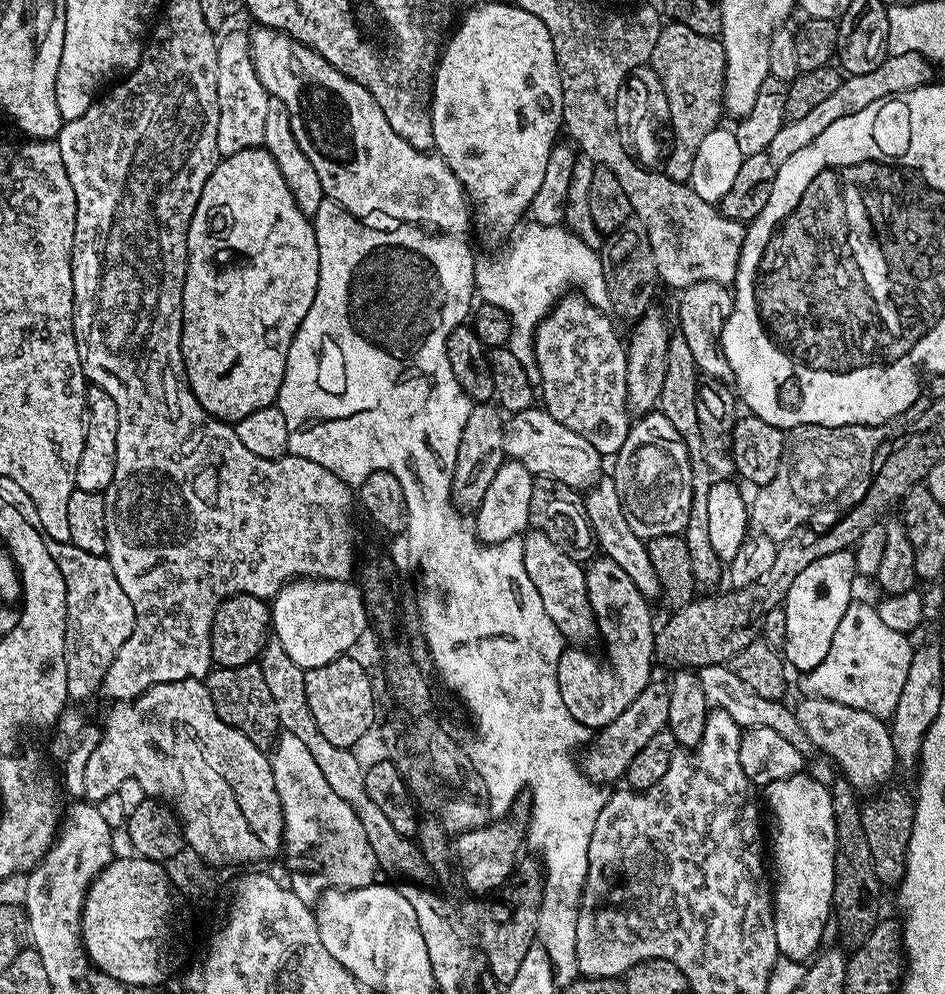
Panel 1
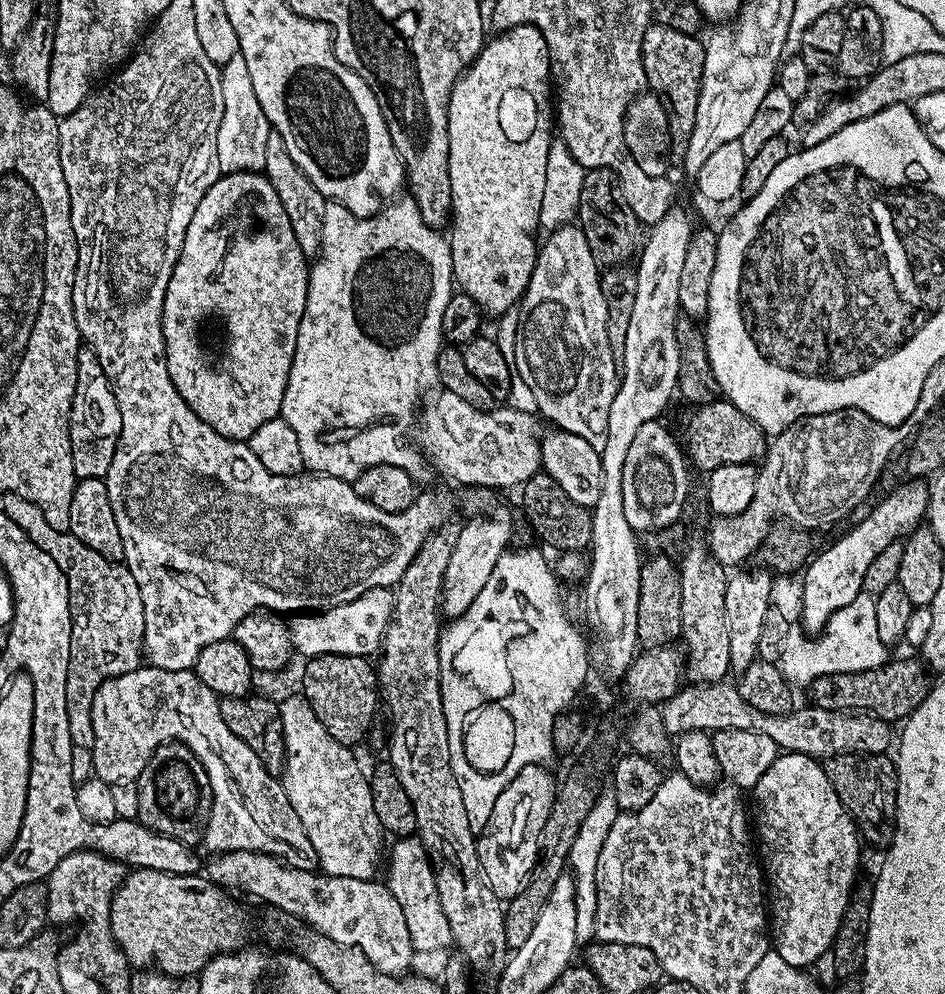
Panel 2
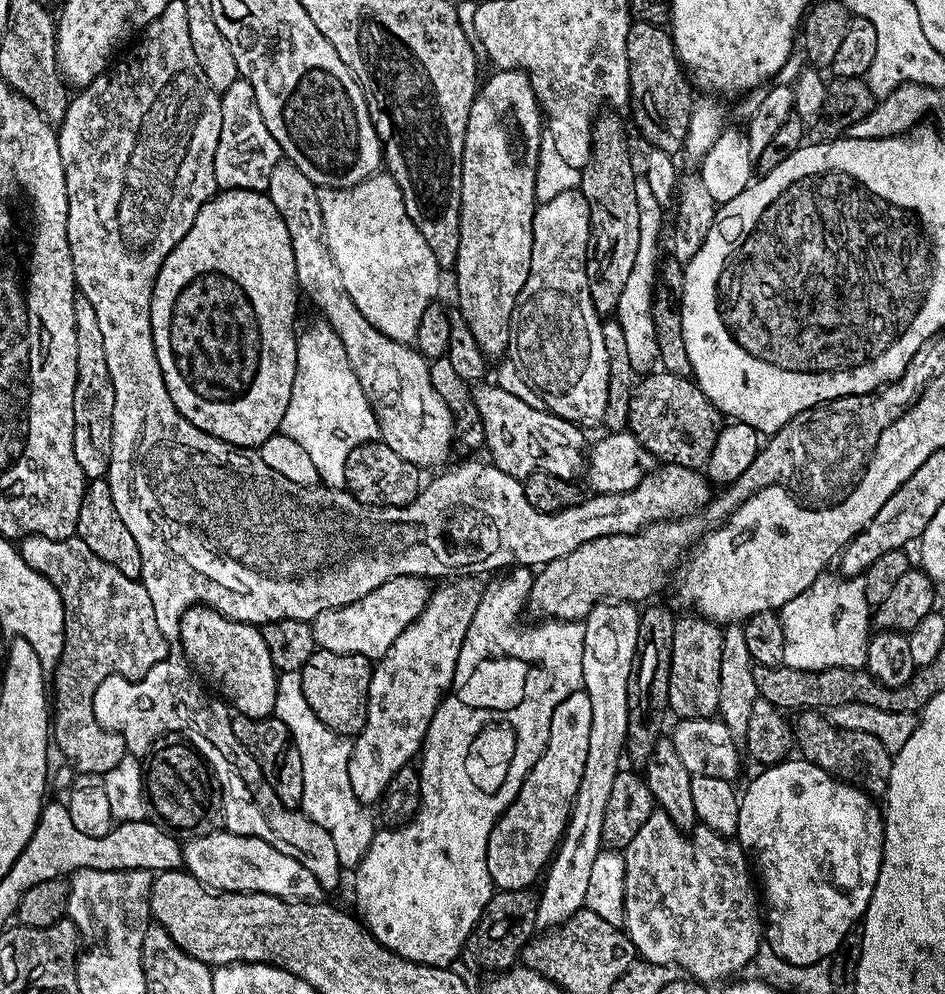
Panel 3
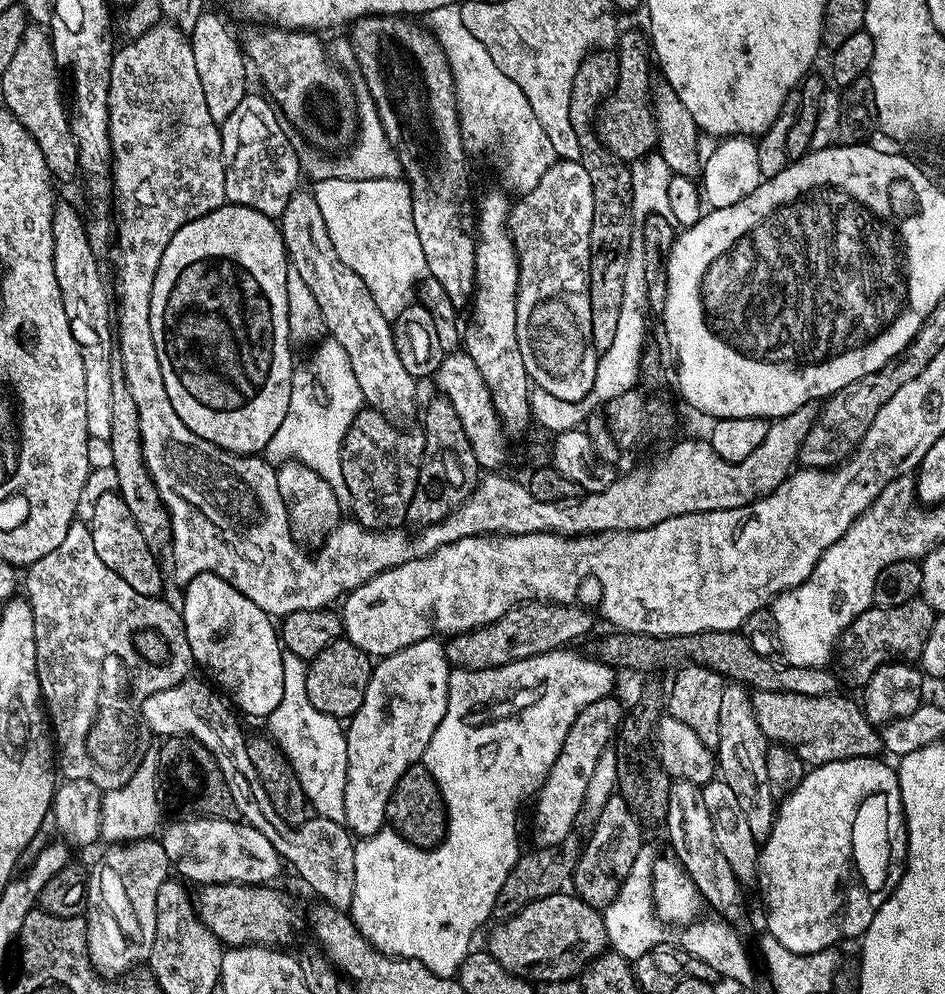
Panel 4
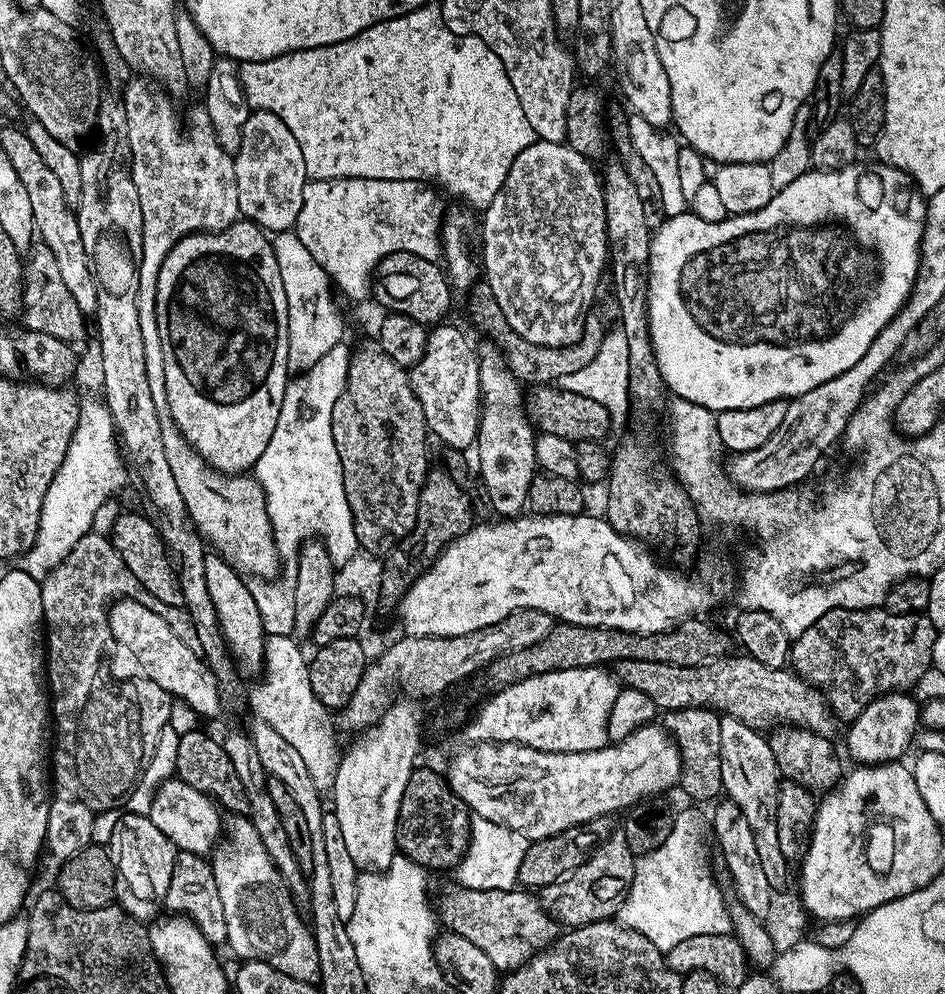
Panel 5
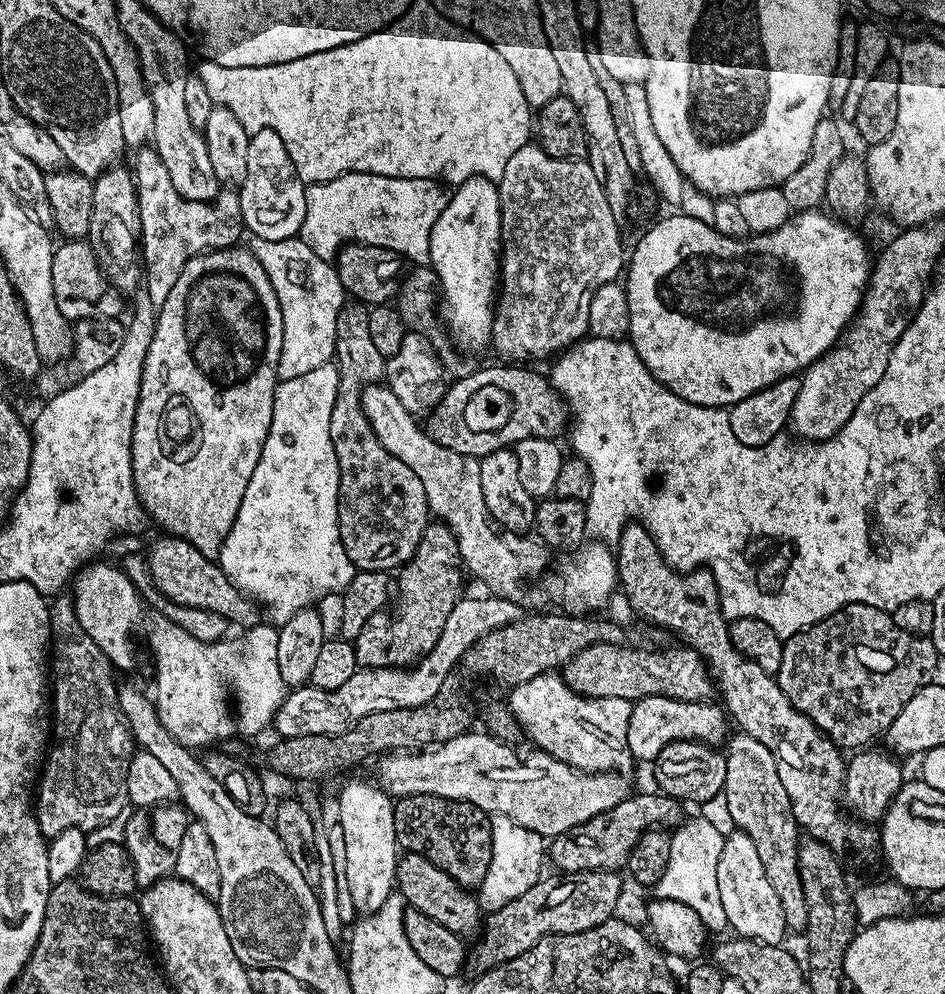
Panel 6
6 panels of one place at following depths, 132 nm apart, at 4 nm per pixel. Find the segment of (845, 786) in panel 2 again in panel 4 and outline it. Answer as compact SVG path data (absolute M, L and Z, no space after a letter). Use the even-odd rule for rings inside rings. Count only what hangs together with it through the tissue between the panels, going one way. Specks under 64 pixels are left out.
M753 691L752 712L769 741L792 748L805 765L815 766L859 756L879 757L882 752L877 725L870 723L863 707L841 694L811 696L793 692Z

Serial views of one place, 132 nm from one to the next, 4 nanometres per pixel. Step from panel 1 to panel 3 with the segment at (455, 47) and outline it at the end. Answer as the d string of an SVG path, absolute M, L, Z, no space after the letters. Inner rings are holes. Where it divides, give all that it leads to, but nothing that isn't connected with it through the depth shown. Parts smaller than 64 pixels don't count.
M505 68L493 71L488 81L479 85L474 102L470 106L470 118L466 122L466 142L462 146L462 198L460 199L460 229L458 230L458 258L454 275L456 275L456 296L460 299L458 311L470 326L470 334L474 334L474 342L484 351L485 357L503 357L504 351L509 351L514 340L514 317L516 314L516 299L522 294L522 286L526 286L526 278L530 274L530 258L534 246L534 214L538 207L536 198L536 167L540 157L540 137L542 135L542 113L540 104L536 101L534 90L530 86L527 72L519 68Z

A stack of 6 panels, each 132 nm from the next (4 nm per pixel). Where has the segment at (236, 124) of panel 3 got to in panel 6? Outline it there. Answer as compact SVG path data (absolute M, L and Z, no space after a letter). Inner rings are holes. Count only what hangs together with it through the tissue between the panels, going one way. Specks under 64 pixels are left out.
M269 128L258 130L249 135L248 141L250 151L248 161L246 161L246 178L238 186L245 229L258 238L293 239L300 231L302 218L306 218L306 194L304 193L306 185L300 178L299 167L294 163L294 157L282 142L282 138L278 138L278 134L274 134L274 130Z

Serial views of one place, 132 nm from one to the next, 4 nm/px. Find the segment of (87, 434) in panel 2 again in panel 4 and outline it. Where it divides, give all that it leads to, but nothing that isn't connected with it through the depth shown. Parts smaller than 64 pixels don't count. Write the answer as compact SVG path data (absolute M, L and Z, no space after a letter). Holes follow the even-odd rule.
M57 203L54 218L54 278L58 278L62 306L80 347L82 370L86 370L86 430L93 441L107 442L110 438L110 422L114 418L114 312L108 309L110 288L104 285L100 277L100 264L92 254L92 248L94 246L87 234L85 221L82 222L70 205Z

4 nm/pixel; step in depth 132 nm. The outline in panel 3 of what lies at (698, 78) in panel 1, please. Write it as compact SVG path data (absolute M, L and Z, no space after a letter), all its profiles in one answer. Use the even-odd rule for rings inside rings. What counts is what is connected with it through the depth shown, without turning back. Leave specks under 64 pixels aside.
M636 20L628 31L626 54L630 70L630 113L636 119L637 130L649 140L652 148L679 153L690 130L694 88L678 58L671 31L658 24Z

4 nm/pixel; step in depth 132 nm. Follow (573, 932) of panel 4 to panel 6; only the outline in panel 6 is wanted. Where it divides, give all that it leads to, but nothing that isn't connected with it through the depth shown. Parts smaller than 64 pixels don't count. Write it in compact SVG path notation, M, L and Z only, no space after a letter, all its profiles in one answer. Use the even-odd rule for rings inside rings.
M404 852L397 859L395 887L404 897L407 907L422 910L422 914L426 914L426 918L434 918L434 922L442 922L442 926L446 926L446 930L465 934L464 932L472 931L475 933L481 927L481 901L469 889L454 882L454 878L450 878L450 874L446 874L446 870L438 870L438 866L434 866L434 862L430 862L430 858L422 858L422 854Z

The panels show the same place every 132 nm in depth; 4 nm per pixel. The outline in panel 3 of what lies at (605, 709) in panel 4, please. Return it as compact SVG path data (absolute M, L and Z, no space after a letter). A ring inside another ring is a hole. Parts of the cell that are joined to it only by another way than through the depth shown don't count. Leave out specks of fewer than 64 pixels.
M583 690L567 696L554 710L544 752L538 758L538 762L534 762L530 774L526 774L514 802L500 815L488 839L488 869L493 885L499 891L531 889L531 884L536 879L539 881L542 873L548 868L553 853L559 847L567 829L568 819L571 818L572 804L575 802L575 795L578 794L579 782L586 765L586 754L589 753L592 721L590 698Z

